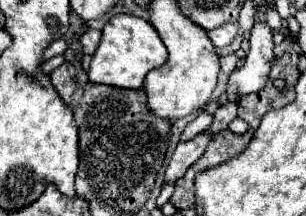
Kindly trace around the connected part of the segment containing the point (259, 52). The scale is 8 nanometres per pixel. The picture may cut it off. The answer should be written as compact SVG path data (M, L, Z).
M254 17L254 27L250 31L250 49L246 53L246 59L244 59L244 65L242 67L236 67L230 77L228 77L228 87L226 87L226 95L230 97L230 101L238 101L250 93L258 93L270 79L270 67L272 67L272 61L274 61L274 41L272 41L272 29L270 27L264 27L262 23L256 23L256 17Z

